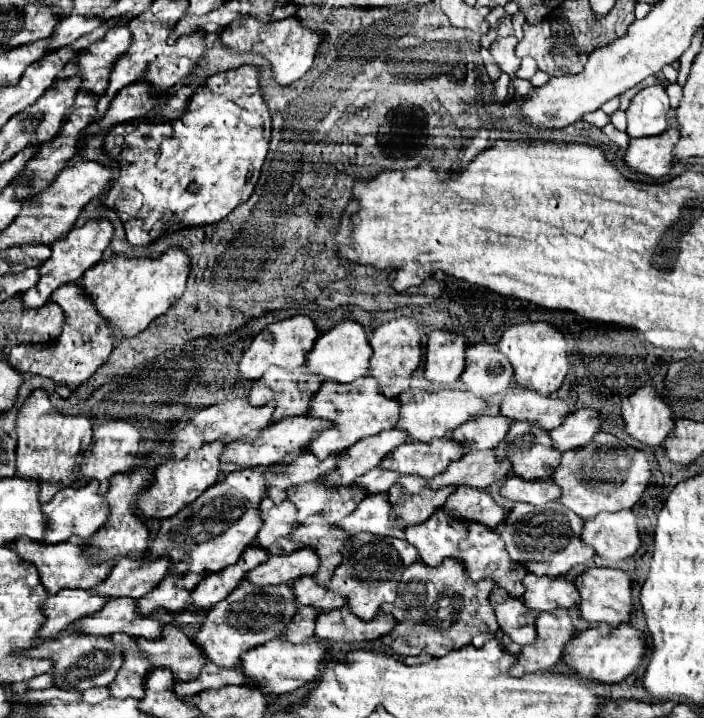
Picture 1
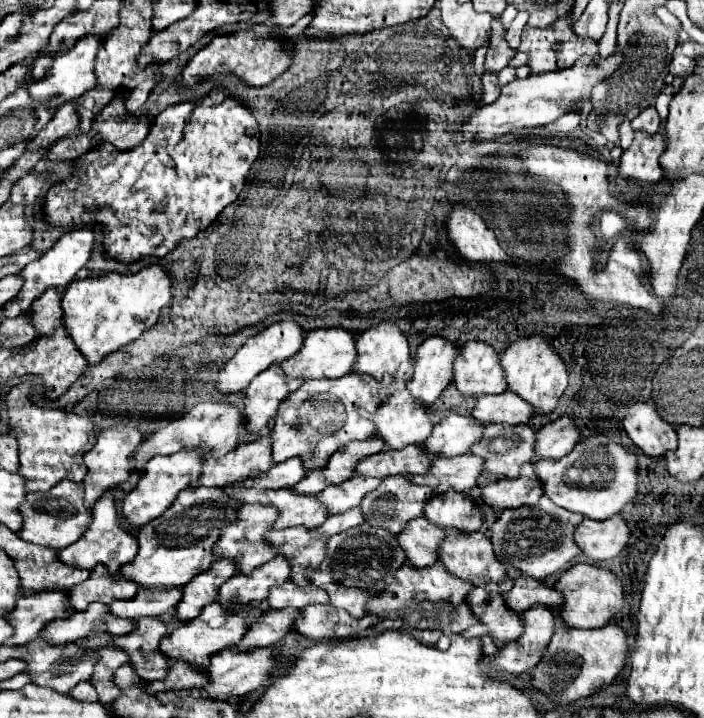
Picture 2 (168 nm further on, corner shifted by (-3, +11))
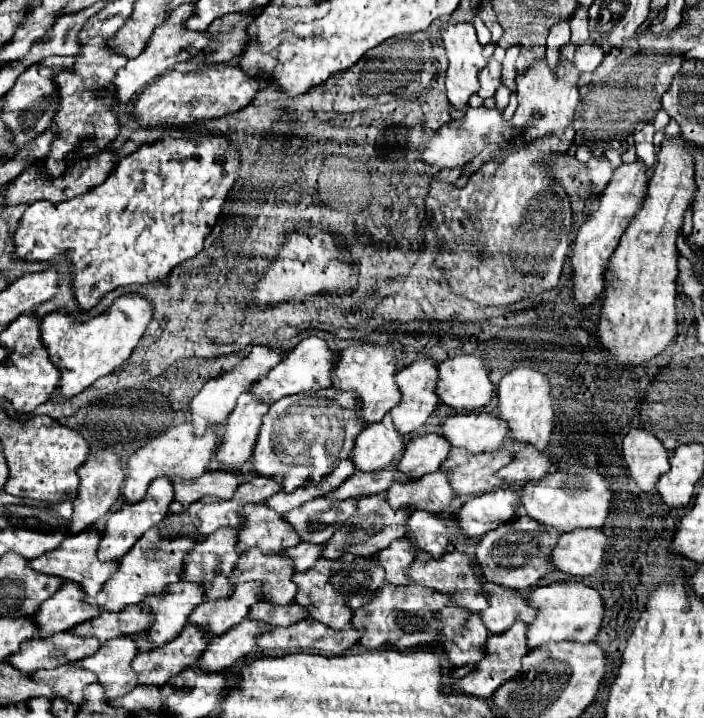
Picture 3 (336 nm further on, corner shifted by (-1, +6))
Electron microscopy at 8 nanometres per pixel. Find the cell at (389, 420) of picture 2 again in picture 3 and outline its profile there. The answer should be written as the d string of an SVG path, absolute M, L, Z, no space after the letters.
M385 415L379 423L369 423L357 437L351 453L357 469L377 471L395 463L407 445L407 435L401 435L391 417Z

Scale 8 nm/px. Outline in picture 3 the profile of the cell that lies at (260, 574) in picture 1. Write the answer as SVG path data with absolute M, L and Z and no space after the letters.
M237 583L233 595L225 599L207 599L203 601L189 617L189 623L199 625L213 635L229 631L233 625L239 625L251 611L251 607L261 599L261 583Z

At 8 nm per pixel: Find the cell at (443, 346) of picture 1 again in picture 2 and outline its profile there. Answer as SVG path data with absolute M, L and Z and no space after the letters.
M427 338L413 358L413 378L407 384L407 390L423 404L431 406L441 396L441 392L451 384L453 378L453 360L457 348L441 338Z

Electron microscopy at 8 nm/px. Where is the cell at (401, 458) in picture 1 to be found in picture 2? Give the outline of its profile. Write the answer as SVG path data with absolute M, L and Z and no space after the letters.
M407 446L403 450L383 450L367 460L359 462L359 474L371 478L387 478L395 474L425 474L431 464L431 456L421 446Z

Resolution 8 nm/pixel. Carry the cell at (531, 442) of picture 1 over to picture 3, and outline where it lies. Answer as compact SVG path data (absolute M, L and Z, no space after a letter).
M453 447L441 469L451 471L449 483L453 485L457 497L483 495L503 485L503 479L497 473L509 461L513 461L513 453L507 449L475 455Z

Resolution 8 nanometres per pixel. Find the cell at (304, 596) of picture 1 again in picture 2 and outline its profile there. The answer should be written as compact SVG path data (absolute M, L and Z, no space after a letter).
M285 582L281 586L271 588L267 600L263 602L267 608L285 608L285 606L293 606L293 608L305 608L309 604L327 604L327 592L315 588L315 586L295 586L293 582Z

